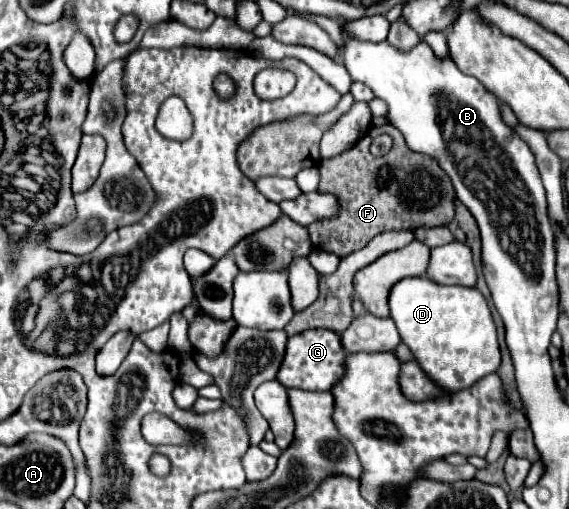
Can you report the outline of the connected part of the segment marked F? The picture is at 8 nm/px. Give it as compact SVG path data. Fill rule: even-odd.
M392 125L370 129L354 147L350 147L342 155L320 161L318 169L320 169L318 193L334 193L338 199L338 215L316 221L306 227L310 233L312 247L318 251L328 251L338 257L346 257L348 253L362 249L378 233L392 231L392 229L402 231L402 229L416 229L416 227L440 227L440 225L448 225L454 217L456 195L446 173L440 169L440 165L432 157L410 151L404 143L402 133ZM382 133L388 133L392 137L392 149L382 157L374 157L370 153L370 143L372 143L372 137L382 135Z

